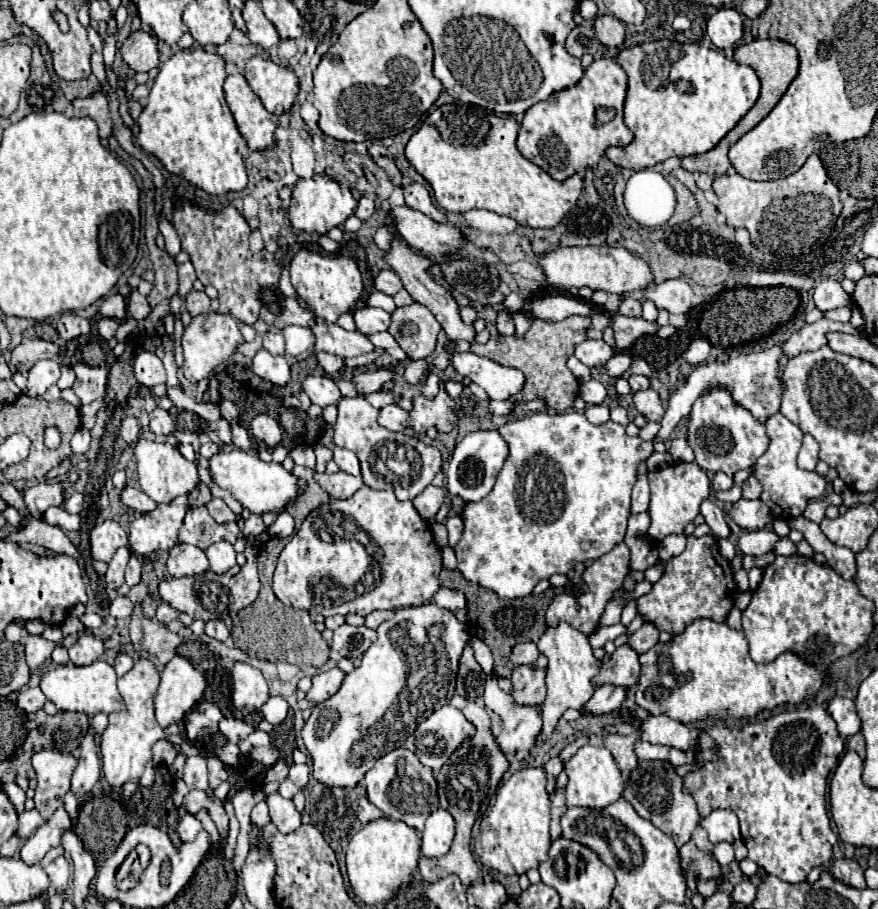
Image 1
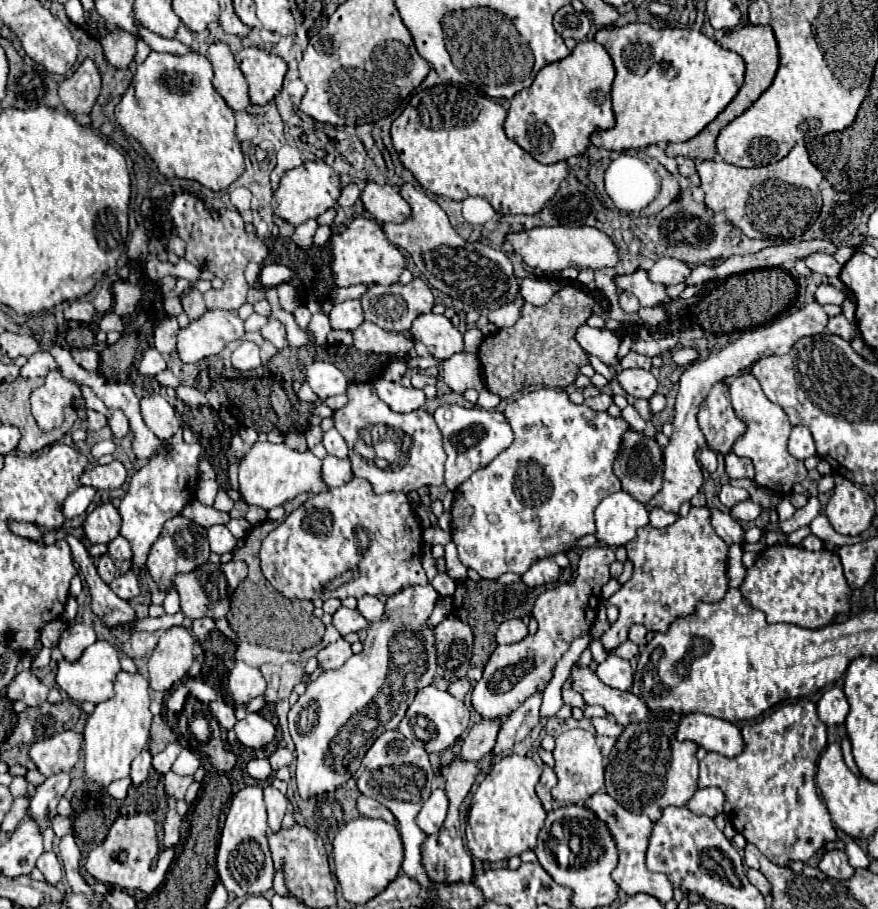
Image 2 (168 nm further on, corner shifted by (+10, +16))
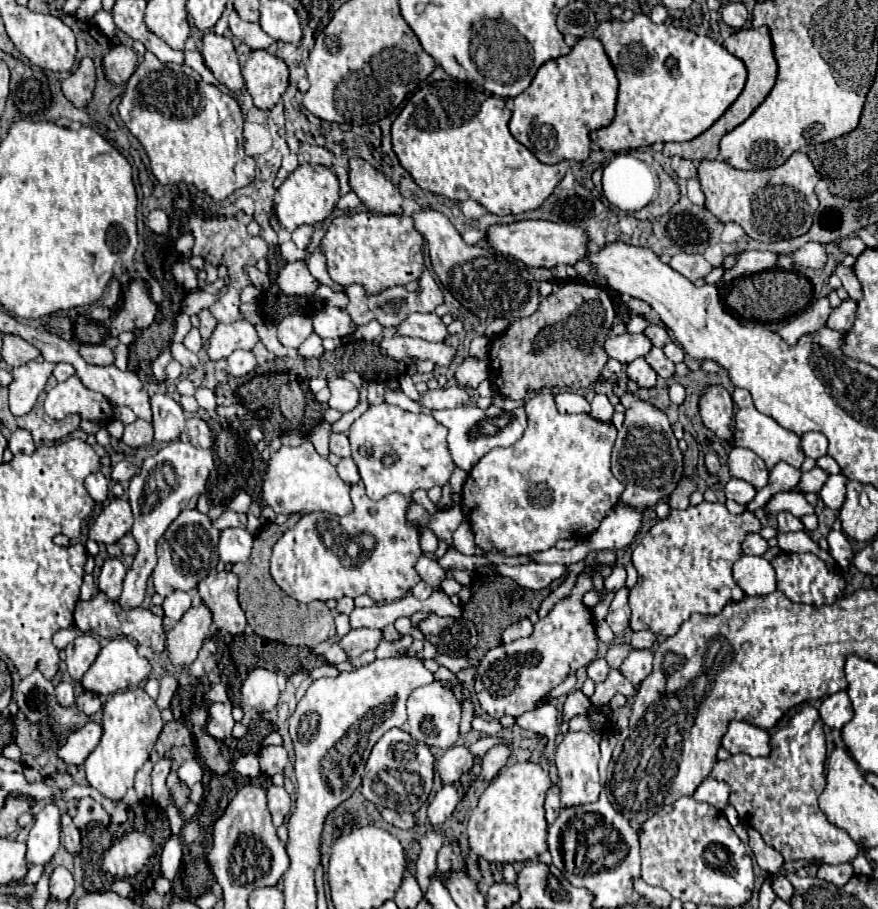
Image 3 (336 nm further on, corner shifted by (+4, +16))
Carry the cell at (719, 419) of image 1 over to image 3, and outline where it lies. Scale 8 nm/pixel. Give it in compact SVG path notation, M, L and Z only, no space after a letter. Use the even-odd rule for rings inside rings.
M709 386L705 396L701 398L701 420L703 424L715 432L719 438L727 440L731 436L729 426L733 418L733 400L731 394L721 386Z

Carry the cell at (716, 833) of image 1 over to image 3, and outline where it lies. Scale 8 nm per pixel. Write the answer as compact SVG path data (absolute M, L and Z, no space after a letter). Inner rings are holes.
M705 778L701 782L701 786L697 788L697 792L693 794L693 798L697 802L707 802L717 810L723 810L729 802L729 786L725 782L713 780L713 778Z

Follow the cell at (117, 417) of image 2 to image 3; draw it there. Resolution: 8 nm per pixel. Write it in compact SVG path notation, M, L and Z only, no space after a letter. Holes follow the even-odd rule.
M135 420L131 424L125 426L123 438L121 438L129 448L141 448L141 446L149 446L153 442L153 426L145 420Z

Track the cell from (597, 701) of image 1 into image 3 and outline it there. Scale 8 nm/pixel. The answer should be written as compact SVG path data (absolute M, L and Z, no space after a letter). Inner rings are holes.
M633 650L621 664L619 672L633 684L639 686L651 672L653 656L649 650Z

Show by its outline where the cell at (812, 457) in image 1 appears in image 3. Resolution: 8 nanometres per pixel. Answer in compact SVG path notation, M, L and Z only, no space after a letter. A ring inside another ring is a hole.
M807 432L801 436L801 450L807 458L821 458L827 454L827 440L821 432Z

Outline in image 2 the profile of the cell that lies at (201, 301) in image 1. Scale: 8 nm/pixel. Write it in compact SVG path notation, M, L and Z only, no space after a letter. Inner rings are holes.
M193 288L193 290L181 300L181 304L183 304L185 314L189 316L189 320L197 320L199 316L203 316L203 312L207 312L203 294L201 294L197 288Z

